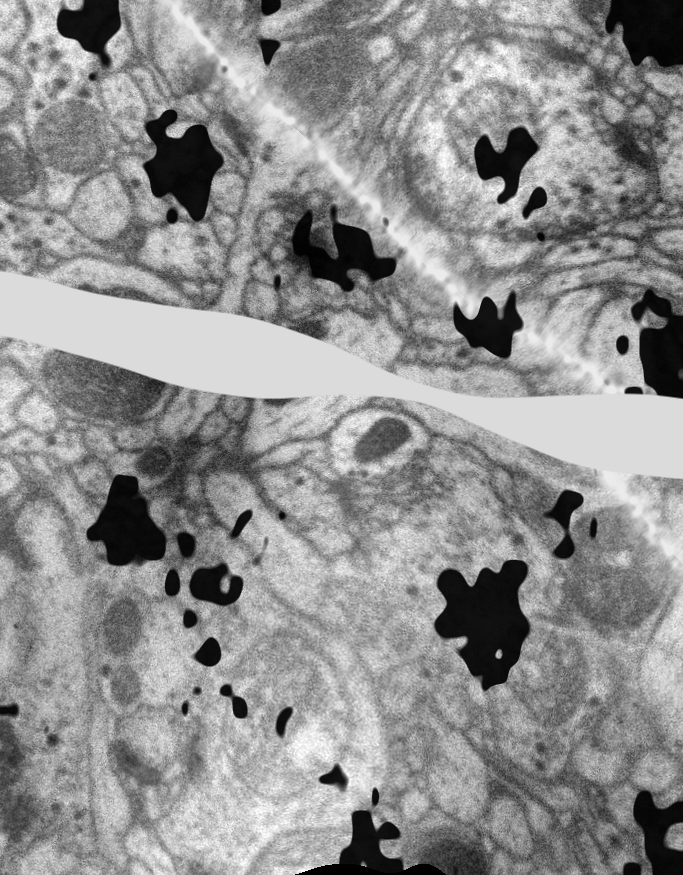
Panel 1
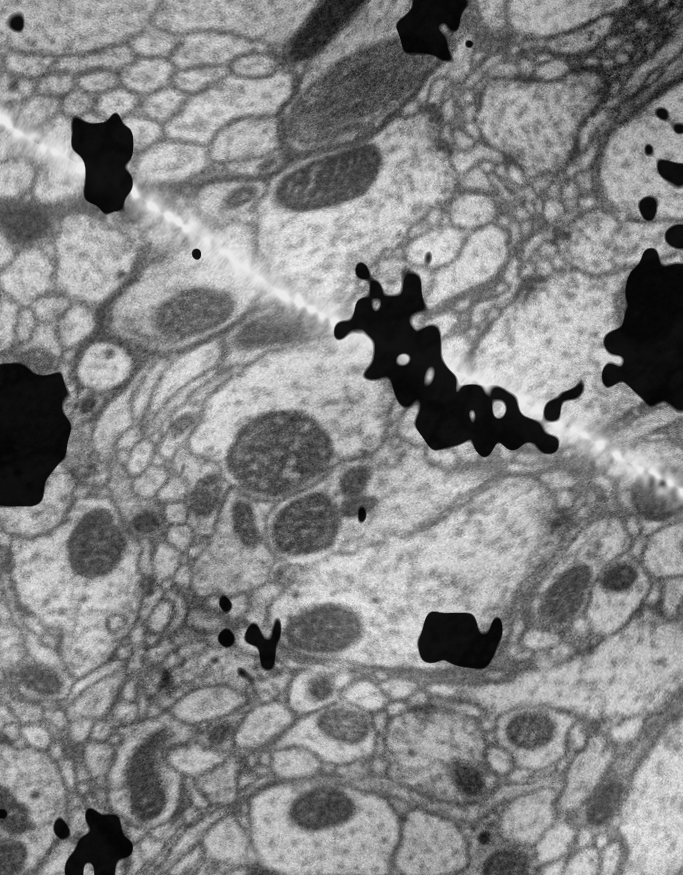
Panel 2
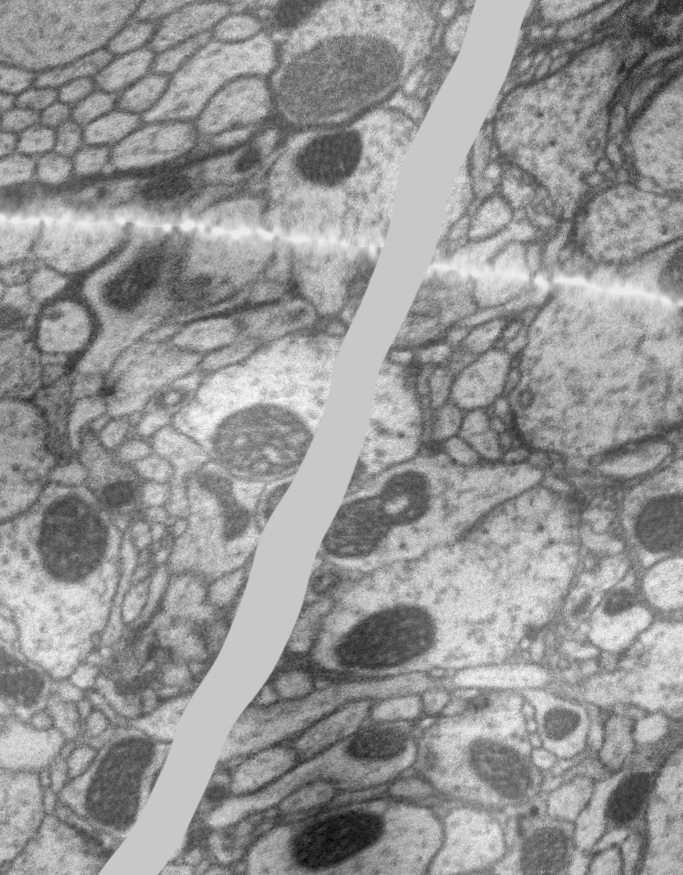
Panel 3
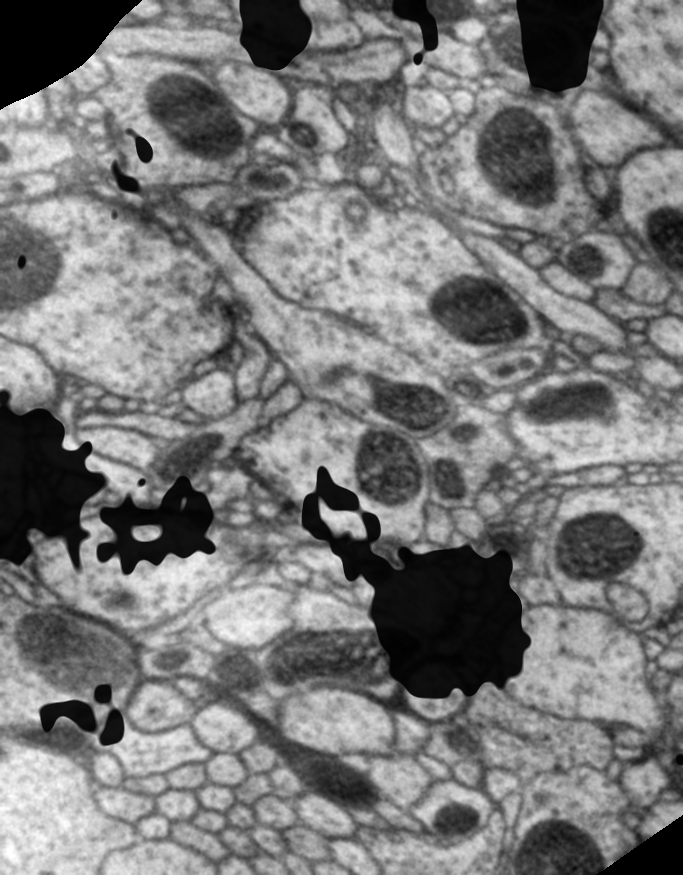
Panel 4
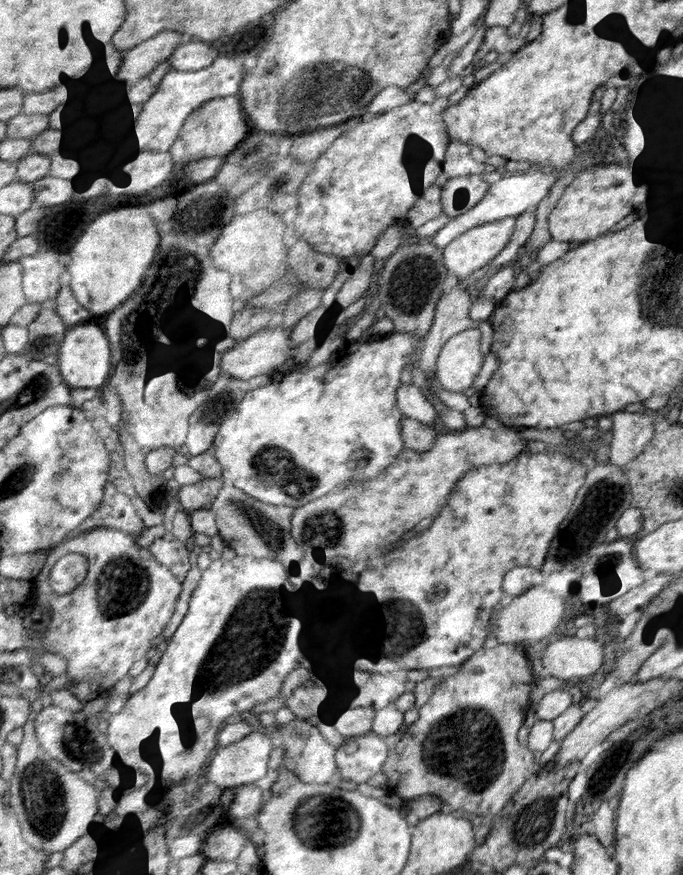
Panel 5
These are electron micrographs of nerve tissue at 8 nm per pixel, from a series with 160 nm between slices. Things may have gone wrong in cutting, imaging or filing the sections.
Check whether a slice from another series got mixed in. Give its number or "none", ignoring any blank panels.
1

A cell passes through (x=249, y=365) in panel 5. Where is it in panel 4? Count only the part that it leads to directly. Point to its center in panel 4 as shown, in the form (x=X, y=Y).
(x=331, y=559)

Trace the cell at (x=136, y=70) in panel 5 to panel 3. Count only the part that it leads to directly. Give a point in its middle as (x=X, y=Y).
(x=196, y=19)

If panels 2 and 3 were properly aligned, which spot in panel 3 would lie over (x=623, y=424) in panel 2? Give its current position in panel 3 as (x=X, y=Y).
(x=657, y=437)

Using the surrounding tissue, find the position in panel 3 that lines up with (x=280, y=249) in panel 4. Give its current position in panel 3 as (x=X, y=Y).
(x=547, y=521)

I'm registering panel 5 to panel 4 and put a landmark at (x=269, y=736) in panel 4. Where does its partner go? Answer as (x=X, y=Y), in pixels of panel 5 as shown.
(x=113, y=205)

